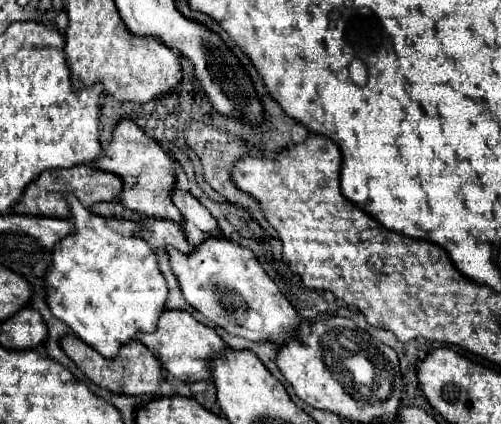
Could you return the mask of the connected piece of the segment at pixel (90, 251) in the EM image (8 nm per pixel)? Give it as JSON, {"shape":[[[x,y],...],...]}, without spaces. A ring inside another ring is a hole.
{"shape":[[[67,195],[67,205],[73,233],[53,247],[53,263],[43,277],[45,301],[51,313],[79,339],[101,355],[113,357],[121,343],[137,337],[139,331],[155,329],[161,311],[165,311],[167,283],[151,247],[133,235],[133,221],[93,215],[75,195]]]}

